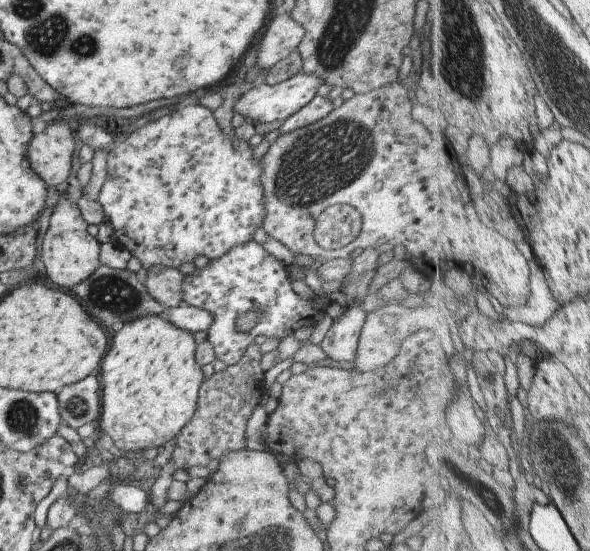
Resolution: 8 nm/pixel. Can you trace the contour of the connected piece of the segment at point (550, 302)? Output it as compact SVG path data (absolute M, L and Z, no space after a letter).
M537 258L531 261L531 270L533 270L533 296L529 300L529 304L521 305L521 308L511 306L503 312L503 318L509 322L523 322L531 326L543 326L547 324L559 310L561 310L561 300L557 300L557 296L551 290L549 278L545 274L545 268Z

